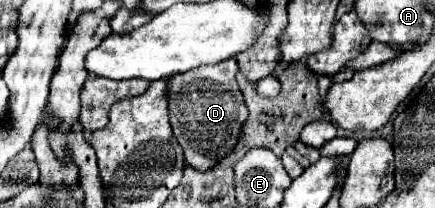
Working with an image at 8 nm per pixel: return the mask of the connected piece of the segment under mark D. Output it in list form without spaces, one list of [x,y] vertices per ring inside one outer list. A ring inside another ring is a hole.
[[[232,57],[230,61],[222,61],[222,65],[206,65],[206,67],[190,69],[190,73],[174,73],[166,79],[170,125],[176,141],[184,149],[186,165],[194,169],[206,171],[218,163],[218,157],[226,157],[226,153],[230,153],[230,149],[234,147],[234,141],[238,139],[242,121],[246,121],[246,105],[234,79],[236,71],[238,71],[238,65],[236,65],[236,59]]]

